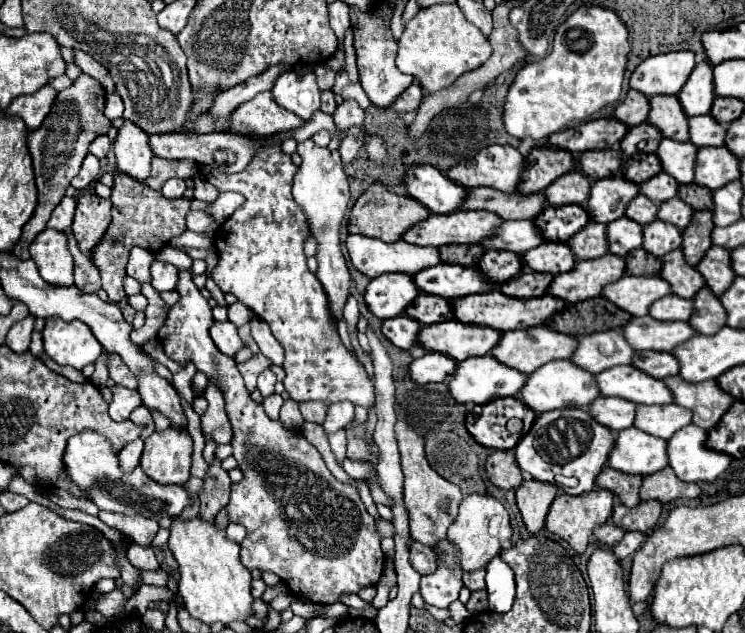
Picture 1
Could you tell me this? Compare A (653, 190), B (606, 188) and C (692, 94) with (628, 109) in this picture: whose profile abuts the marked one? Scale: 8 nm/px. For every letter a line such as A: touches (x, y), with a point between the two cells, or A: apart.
A: apart
B: apart
C: apart

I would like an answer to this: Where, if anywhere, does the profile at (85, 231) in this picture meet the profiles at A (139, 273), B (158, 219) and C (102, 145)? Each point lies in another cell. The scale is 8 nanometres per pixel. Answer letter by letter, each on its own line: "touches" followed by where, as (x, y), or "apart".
A: apart
B: touches (106, 228)
C: apart

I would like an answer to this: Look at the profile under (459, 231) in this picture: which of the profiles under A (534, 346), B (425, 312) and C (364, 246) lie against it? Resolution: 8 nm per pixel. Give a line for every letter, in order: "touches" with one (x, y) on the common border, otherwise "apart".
A: apart
B: apart
C: touches (418, 245)

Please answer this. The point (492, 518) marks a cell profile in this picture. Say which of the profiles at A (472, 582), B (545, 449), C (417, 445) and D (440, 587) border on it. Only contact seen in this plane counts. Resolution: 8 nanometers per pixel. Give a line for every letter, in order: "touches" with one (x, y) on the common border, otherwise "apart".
A: touches (474, 570)
B: apart
C: touches (455, 519)
D: touches (457, 554)

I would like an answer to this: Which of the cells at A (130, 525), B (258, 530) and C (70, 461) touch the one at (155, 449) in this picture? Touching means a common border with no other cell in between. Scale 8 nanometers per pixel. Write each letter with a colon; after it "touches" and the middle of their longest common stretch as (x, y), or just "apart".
A: apart
B: apart
C: touches (156, 480)

